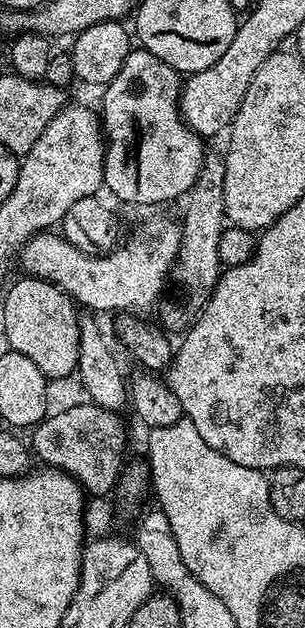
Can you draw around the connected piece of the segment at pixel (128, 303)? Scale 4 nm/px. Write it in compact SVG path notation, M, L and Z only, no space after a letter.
M151 217L136 231L124 249L119 247L110 253L96 255L82 253L58 232L44 231L23 246L21 262L30 276L53 283L84 310L99 315L111 313L114 309L118 314L147 315L155 304L160 304L159 296L163 288L169 285L171 268L179 250L180 232L178 220Z

